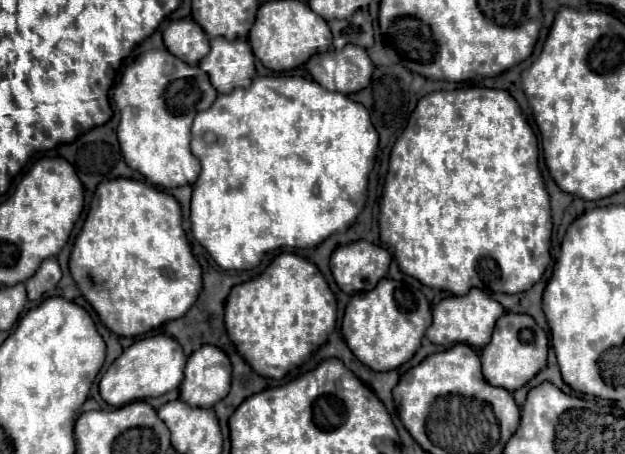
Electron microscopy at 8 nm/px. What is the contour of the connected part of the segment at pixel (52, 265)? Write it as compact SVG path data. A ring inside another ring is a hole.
M55 257L45 259L41 263L41 267L37 269L37 273L31 279L27 279L27 283L25 283L27 285L27 297L33 301L41 299L45 291L53 289L59 283L59 279L61 279L61 269L59 269L57 259Z

